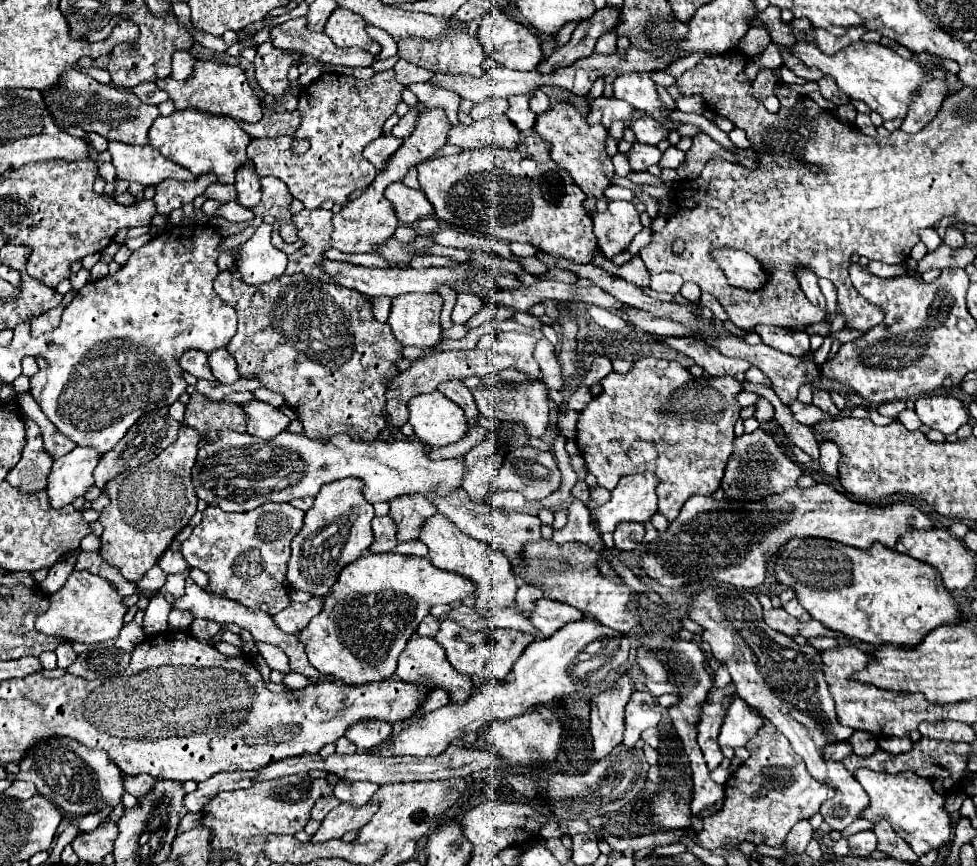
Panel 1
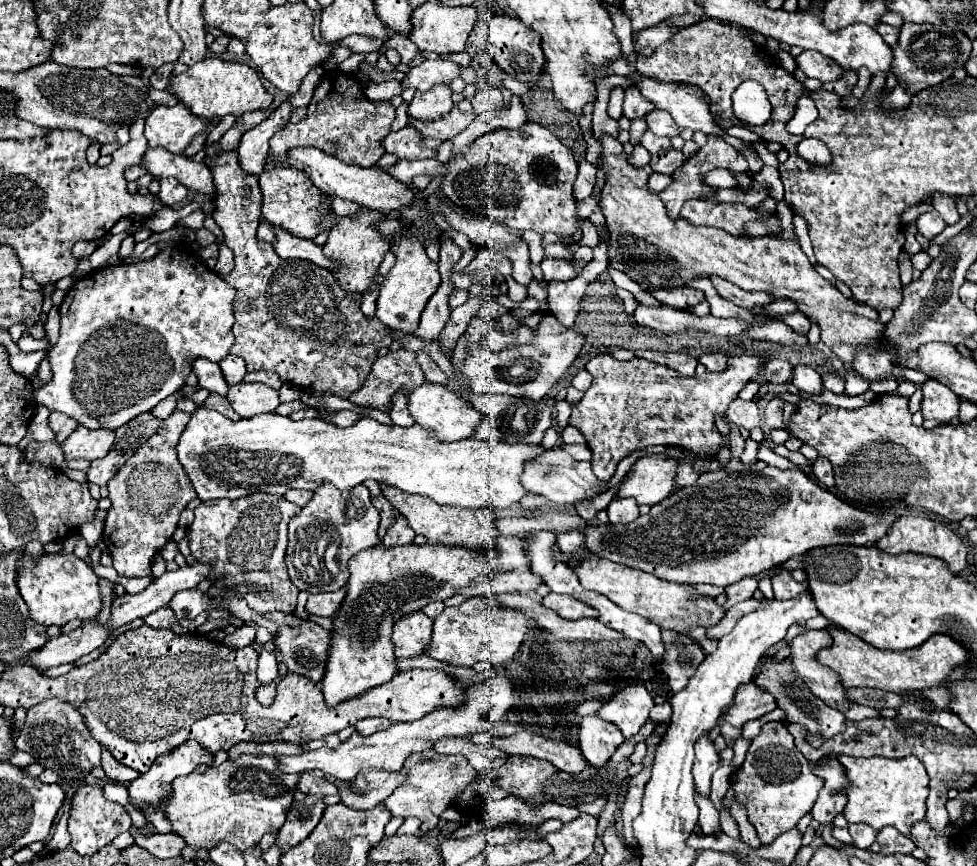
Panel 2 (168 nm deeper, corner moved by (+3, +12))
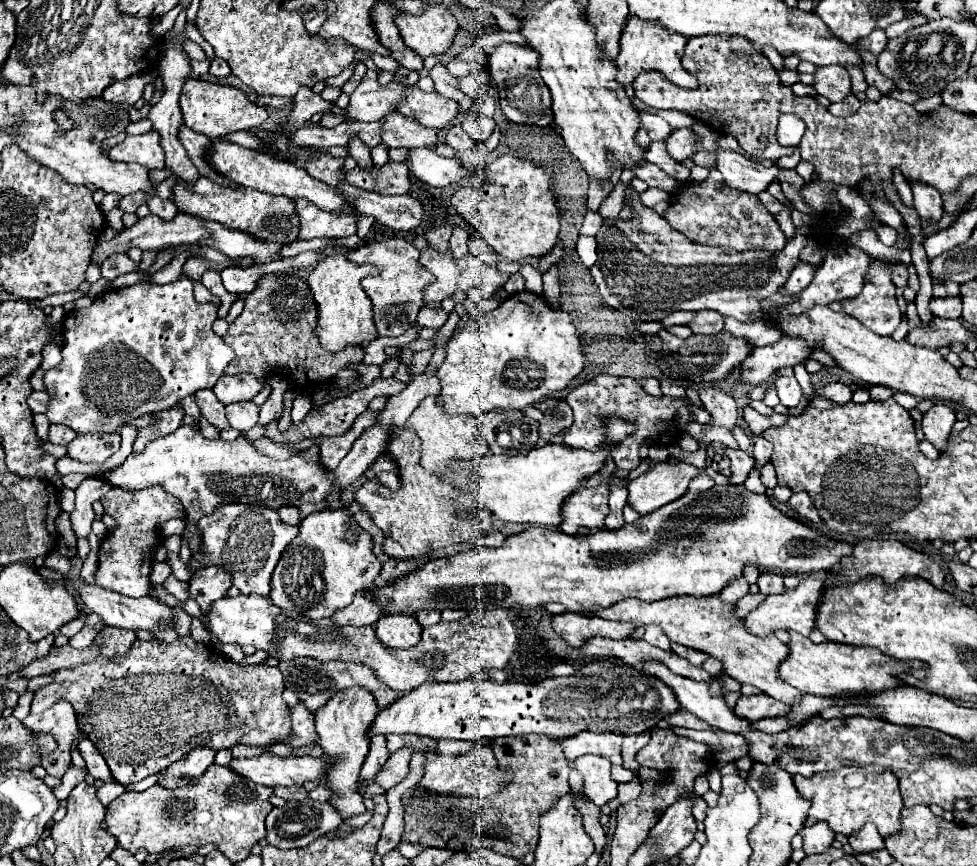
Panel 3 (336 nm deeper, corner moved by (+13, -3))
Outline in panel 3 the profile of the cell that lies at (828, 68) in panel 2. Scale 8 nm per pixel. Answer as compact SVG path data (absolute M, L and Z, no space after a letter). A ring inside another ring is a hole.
M842 66L818 68L814 72L812 88L830 102L840 102L846 94L850 94L850 74Z

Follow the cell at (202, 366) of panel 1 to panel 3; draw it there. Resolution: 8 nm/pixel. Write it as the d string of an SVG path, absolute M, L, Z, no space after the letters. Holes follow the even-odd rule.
M200 390L200 392L194 394L194 398L196 398L196 404L198 404L200 412L204 414L204 418L212 426L216 424L216 428L220 428L220 430L228 428L228 420L224 416L224 406L220 404L220 400L216 398L216 394L212 390Z

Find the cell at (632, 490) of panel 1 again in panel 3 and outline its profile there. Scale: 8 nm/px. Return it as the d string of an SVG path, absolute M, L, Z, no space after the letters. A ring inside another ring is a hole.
M660 462L630 482L630 506L640 516L650 514L680 498L688 490L688 482L698 474L702 474L700 468L684 462Z

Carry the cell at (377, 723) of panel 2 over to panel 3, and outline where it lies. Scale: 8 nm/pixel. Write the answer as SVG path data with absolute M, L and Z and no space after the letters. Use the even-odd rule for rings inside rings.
M370 736L370 750L366 754L366 760L362 764L362 772L360 778L364 780L372 780L378 770L384 766L384 762L388 760L390 752L386 748L386 738L384 736Z

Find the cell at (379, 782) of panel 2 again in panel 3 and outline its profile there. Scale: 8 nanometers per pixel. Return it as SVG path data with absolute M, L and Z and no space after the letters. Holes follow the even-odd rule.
M402 748L402 750L390 754L388 762L384 764L384 768L376 774L374 784L382 786L384 790L394 788L396 784L400 784L408 776L410 758L412 758L412 750L408 750L408 748Z

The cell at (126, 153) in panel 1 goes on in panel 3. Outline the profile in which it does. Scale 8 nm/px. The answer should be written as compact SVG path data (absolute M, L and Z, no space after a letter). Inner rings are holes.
M198 178L194 184L188 184L184 180L174 182L172 200L178 204L180 212L216 220L234 230L252 232L254 236L258 236L262 240L274 240L280 244L288 244L288 242L294 242L298 236L298 214L294 210L292 200L286 196L264 194L264 192L258 192L252 188L236 188L234 190L228 186L220 186L208 178Z

